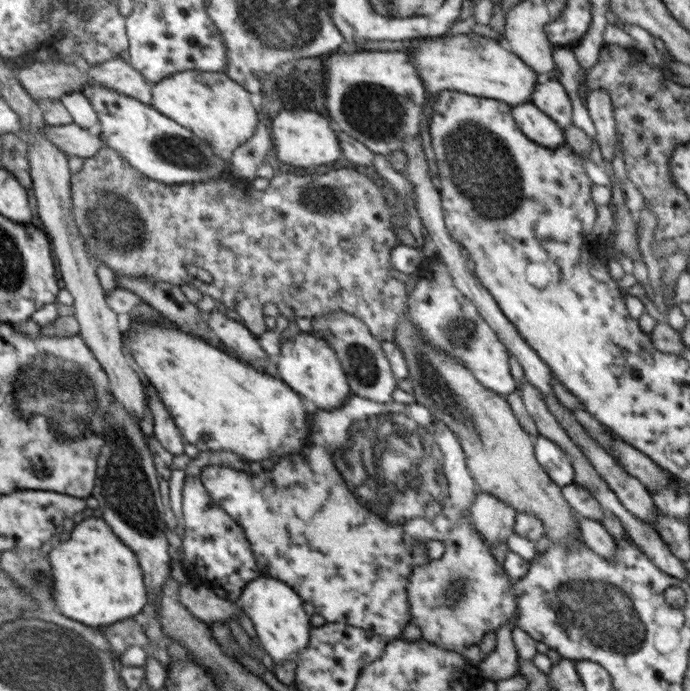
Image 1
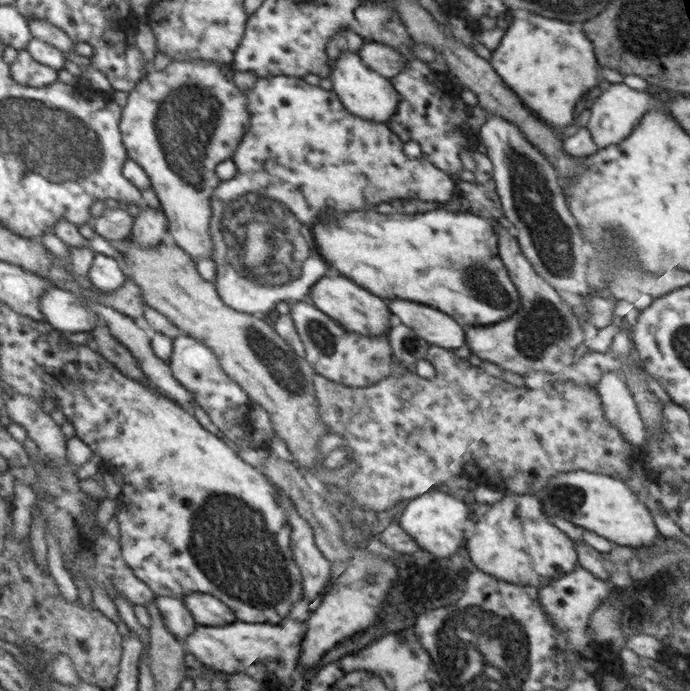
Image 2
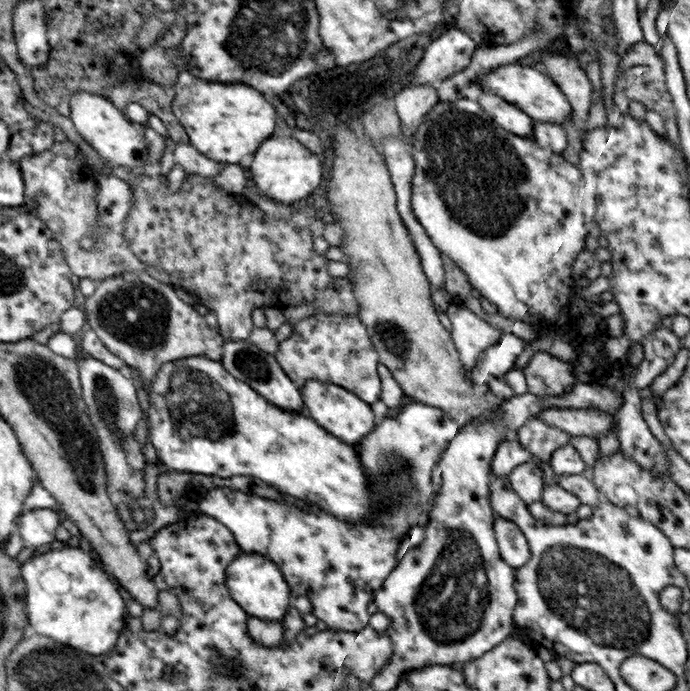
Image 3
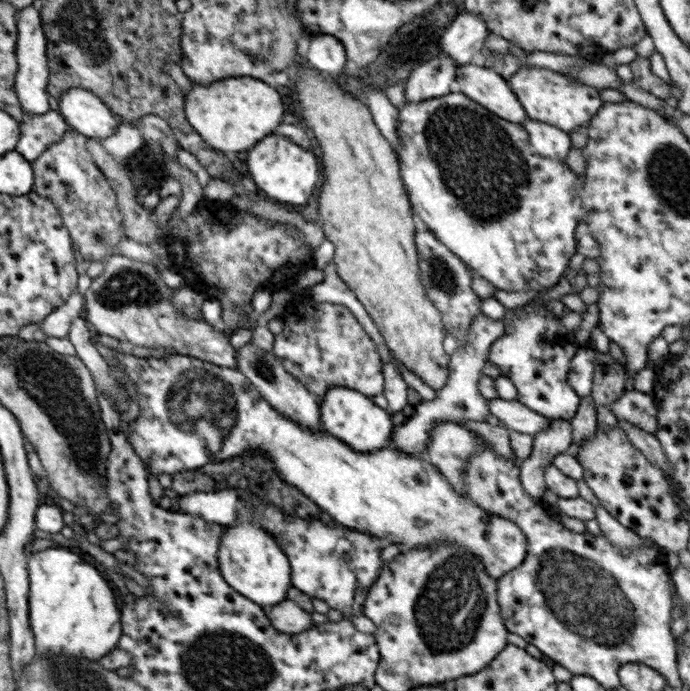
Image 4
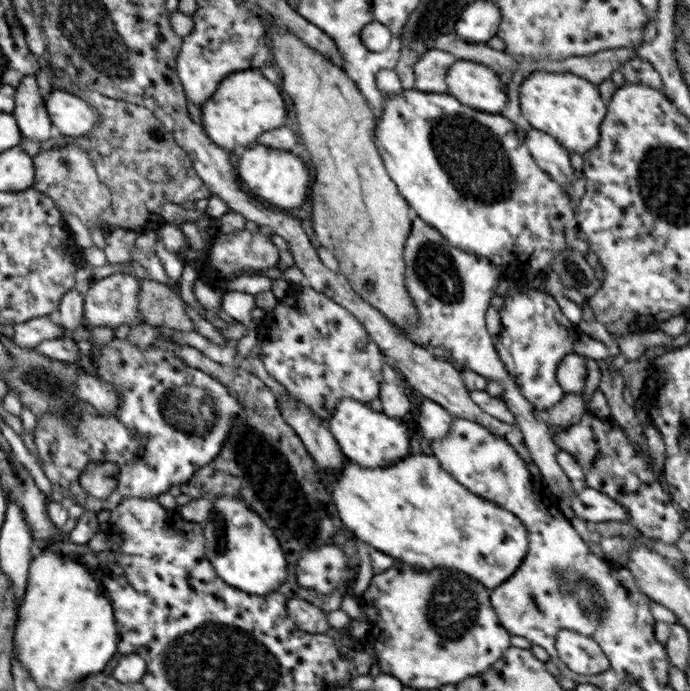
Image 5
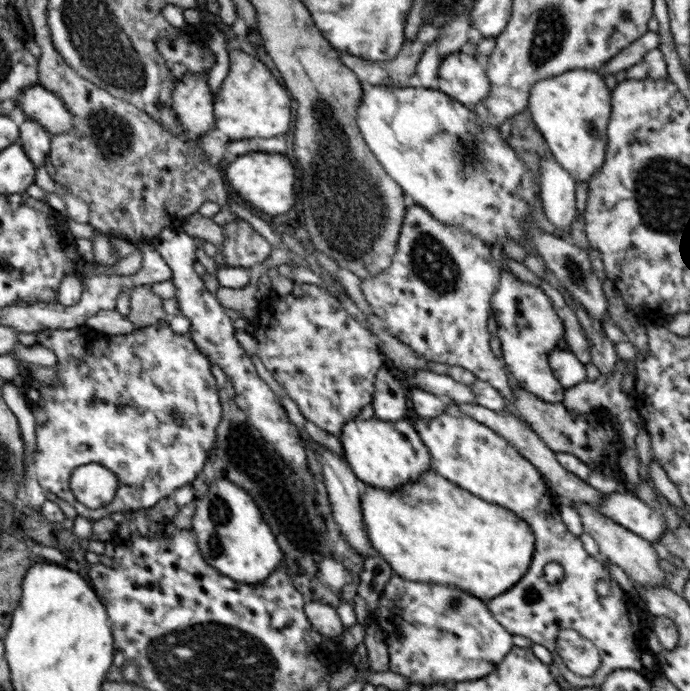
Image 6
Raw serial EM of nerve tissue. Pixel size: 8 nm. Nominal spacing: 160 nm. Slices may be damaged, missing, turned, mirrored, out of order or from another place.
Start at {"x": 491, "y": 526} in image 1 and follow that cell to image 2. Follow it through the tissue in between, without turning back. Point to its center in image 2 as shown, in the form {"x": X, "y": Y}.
{"x": 148, "y": 228}

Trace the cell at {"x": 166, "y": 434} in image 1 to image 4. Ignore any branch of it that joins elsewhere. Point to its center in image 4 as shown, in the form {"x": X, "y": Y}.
{"x": 130, "y": 301}

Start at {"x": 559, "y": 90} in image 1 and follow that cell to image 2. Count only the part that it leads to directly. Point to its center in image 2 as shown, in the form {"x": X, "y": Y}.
{"x": 173, "y": 615}

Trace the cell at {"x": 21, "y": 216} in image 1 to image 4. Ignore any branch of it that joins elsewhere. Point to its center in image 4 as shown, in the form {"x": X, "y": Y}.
{"x": 12, "y": 175}

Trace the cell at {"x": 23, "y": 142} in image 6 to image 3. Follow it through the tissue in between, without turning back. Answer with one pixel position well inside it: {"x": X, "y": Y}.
{"x": 34, "y": 46}

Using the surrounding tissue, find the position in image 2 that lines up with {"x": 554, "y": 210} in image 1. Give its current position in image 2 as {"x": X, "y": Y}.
{"x": 161, "y": 525}

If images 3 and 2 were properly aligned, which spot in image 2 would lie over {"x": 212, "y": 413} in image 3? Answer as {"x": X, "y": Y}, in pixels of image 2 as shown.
{"x": 455, "y": 266}

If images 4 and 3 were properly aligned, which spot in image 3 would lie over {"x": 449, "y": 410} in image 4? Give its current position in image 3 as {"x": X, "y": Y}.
{"x": 446, "y": 417}

